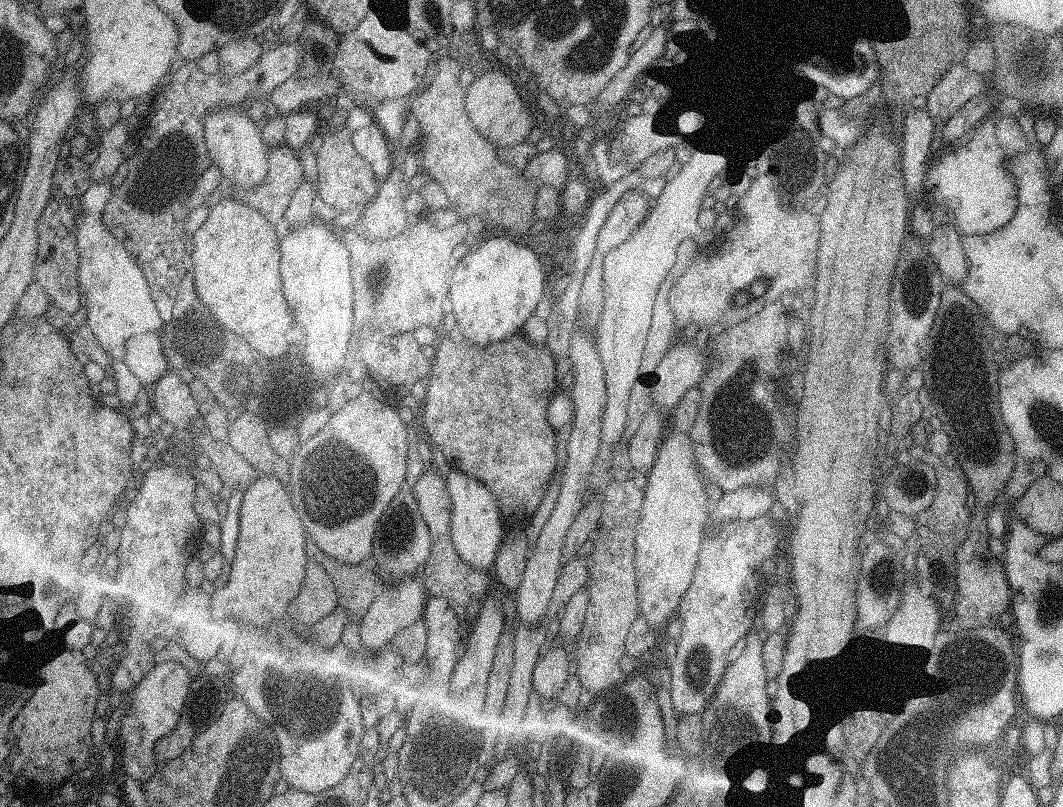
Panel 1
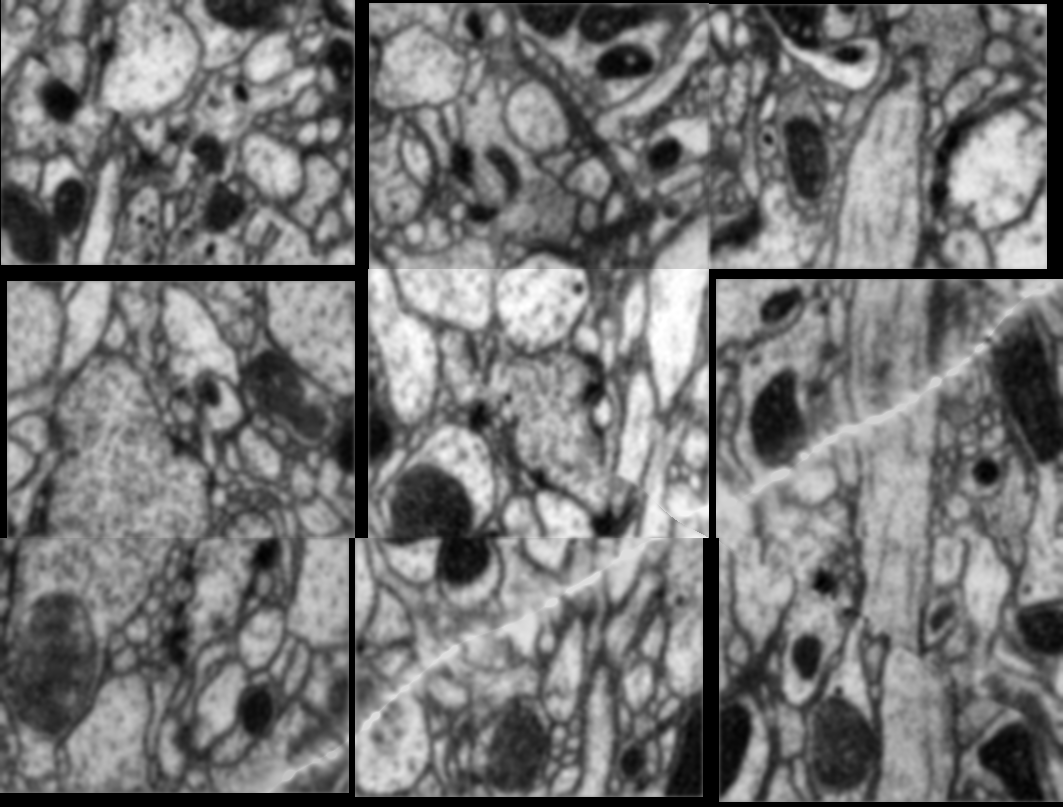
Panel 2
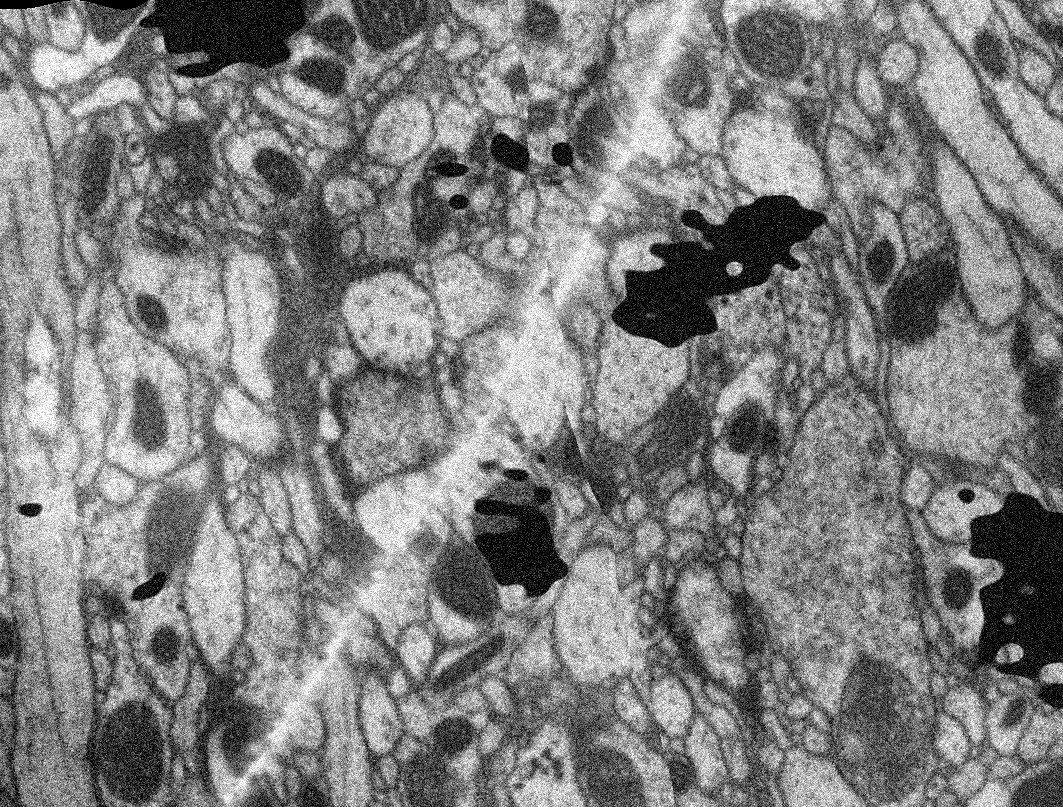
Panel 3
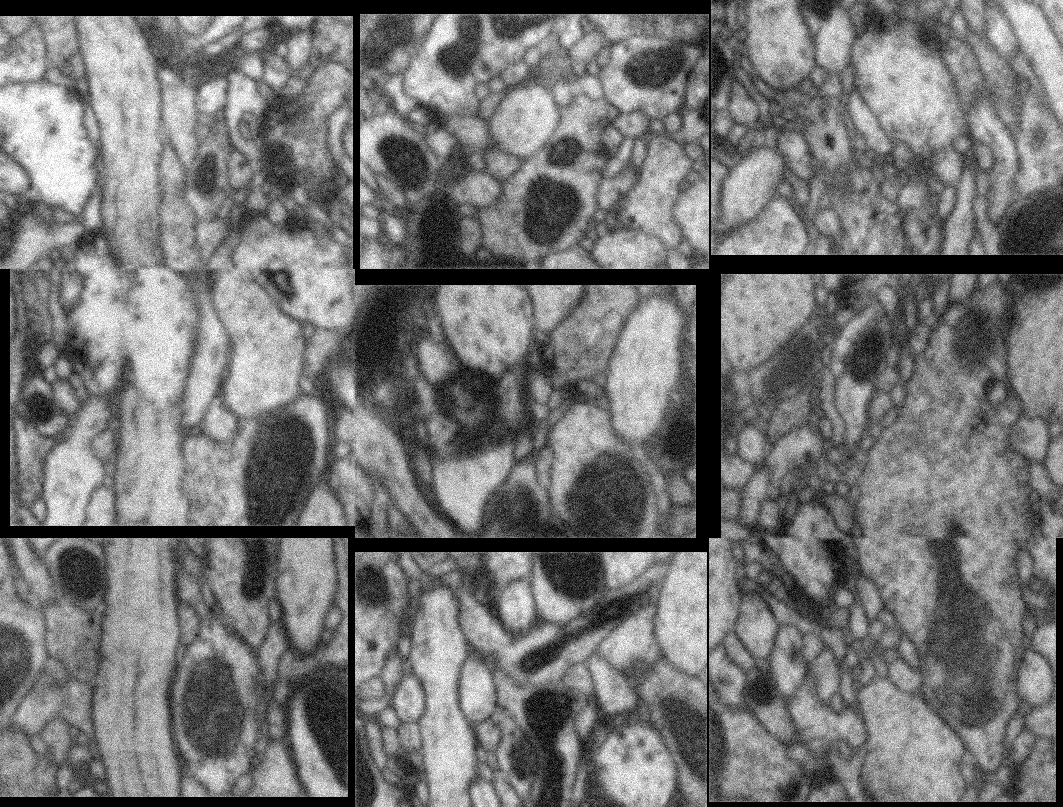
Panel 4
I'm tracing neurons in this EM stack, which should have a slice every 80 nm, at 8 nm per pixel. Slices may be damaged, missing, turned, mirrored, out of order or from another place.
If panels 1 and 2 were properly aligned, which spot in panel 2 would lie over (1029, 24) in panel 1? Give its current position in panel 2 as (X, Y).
(1040, 15)

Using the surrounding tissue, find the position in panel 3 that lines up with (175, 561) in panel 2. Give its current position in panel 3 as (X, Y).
(762, 631)

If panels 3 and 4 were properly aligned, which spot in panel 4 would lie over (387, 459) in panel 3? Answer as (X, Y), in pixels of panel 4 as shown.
(475, 448)

